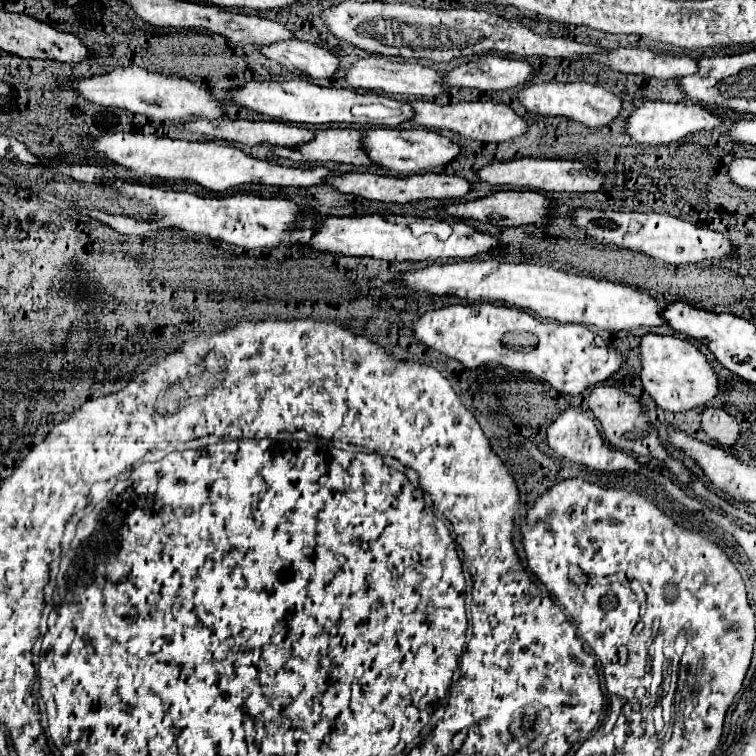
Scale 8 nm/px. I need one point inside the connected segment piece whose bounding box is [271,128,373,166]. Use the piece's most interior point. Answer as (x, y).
(332, 144)

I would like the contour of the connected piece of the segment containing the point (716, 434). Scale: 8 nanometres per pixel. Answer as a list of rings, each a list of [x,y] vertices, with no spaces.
[[[705,408],[701,412],[701,428],[711,440],[715,440],[721,446],[735,444],[739,436],[739,426],[735,418],[731,418],[721,408]]]

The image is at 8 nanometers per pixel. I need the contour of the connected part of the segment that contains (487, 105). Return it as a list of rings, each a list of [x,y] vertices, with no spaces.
[[[407,100],[407,102],[413,108],[413,122],[417,126],[453,130],[461,136],[479,142],[503,142],[521,136],[527,130],[525,120],[519,118],[507,104],[499,104],[499,102],[457,102],[457,104],[443,104],[443,106],[425,100]]]

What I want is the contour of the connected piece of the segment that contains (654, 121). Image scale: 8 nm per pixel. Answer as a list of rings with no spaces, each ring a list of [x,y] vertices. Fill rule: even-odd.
[[[643,102],[635,106],[625,122],[627,134],[641,144],[669,144],[675,142],[691,132],[699,130],[711,130],[721,124],[721,118],[713,112],[709,112],[699,102]]]

